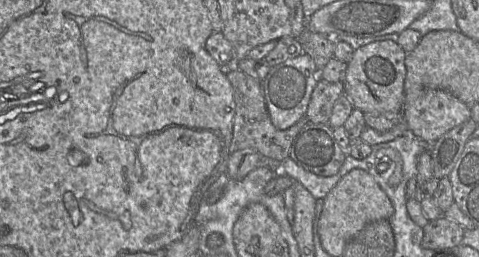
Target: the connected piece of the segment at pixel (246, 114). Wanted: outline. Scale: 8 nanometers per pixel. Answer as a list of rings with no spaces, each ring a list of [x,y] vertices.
[[[227,70],[226,75],[234,90],[235,117],[231,142],[229,146],[223,150],[223,153],[229,156],[237,150],[255,149],[268,160],[268,165],[273,168],[275,163],[289,158],[289,150],[294,138],[301,128],[310,121],[303,118],[288,129],[279,130],[275,128],[268,115],[260,84],[261,81],[252,78],[240,70]]]

